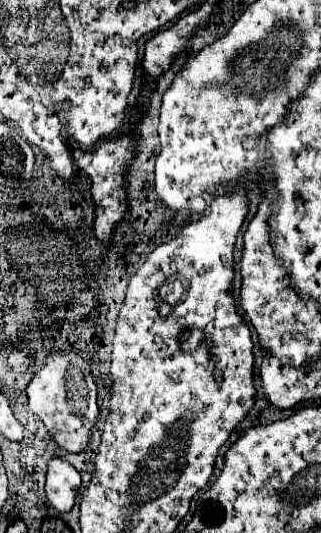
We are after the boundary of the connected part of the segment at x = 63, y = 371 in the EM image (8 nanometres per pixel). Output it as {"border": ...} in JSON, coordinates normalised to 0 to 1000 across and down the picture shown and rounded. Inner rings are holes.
{"border":[[[234,660],[153,664],[140,687],[103,705],[97,720],[84,724],[84,743],[97,773],[134,788],[184,841],[227,852],[265,848],[277,841],[283,814],[308,780],[308,762],[302,724],[277,698],[277,683],[259,672],[234,668]]]}

